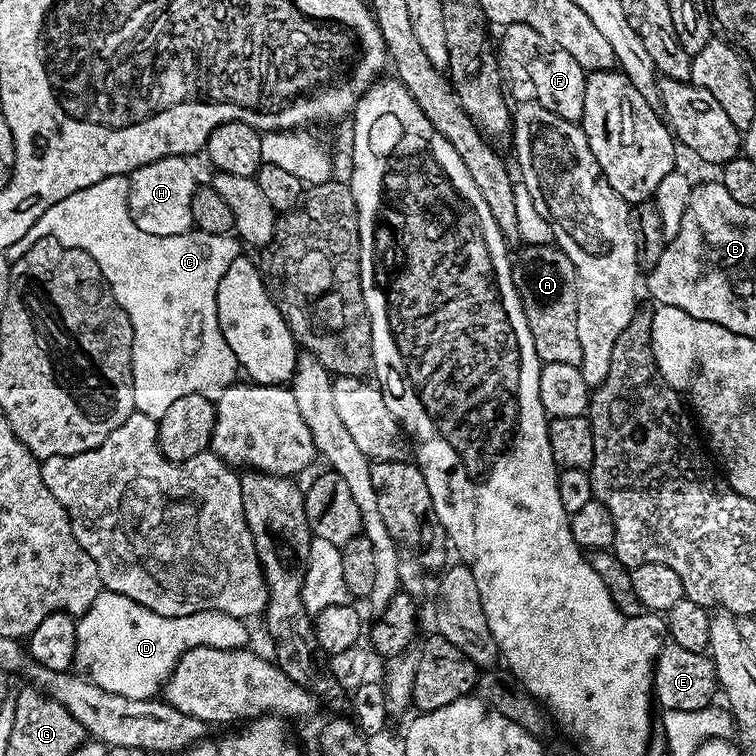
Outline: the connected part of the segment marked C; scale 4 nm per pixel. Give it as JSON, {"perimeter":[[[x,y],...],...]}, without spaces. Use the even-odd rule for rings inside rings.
{"perimeter":[[[107,176],[102,178],[102,182],[94,182],[94,186],[86,186],[86,190],[78,190],[74,194],[70,194],[70,198],[62,198],[62,202],[50,206],[50,210],[46,210],[46,214],[42,214],[42,218],[33,220],[27,239],[33,241],[52,236],[58,242],[62,242],[62,246],[82,250],[86,254],[90,254],[90,258],[94,258],[94,262],[98,262],[98,270],[102,270],[102,274],[118,302],[118,306],[122,306],[122,310],[126,310],[126,314],[130,318],[130,326],[134,330],[134,346],[132,347],[134,406],[137,412],[146,414],[158,422],[162,418],[162,414],[166,414],[167,408],[176,399],[182,398],[186,394],[198,394],[199,392],[216,394],[237,383],[237,360],[234,356],[234,351],[230,350],[230,346],[227,345],[225,338],[223,338],[222,330],[219,329],[219,322],[216,317],[215,295],[218,294],[218,284],[223,274],[226,273],[227,267],[234,262],[236,256],[241,255],[242,244],[232,234],[204,233],[199,230],[193,230],[191,232],[183,232],[177,236],[159,236],[158,234],[146,234],[146,230],[138,230],[138,226],[134,226],[134,222],[128,213],[128,181],[128,176]]]}

